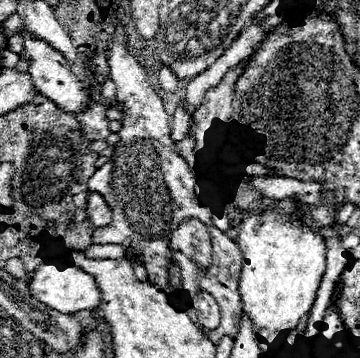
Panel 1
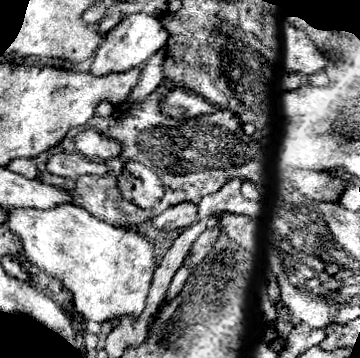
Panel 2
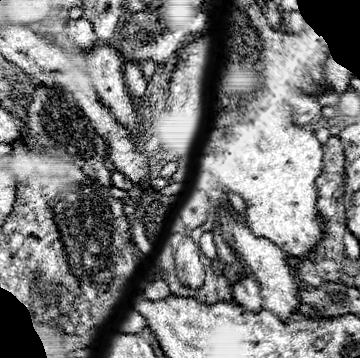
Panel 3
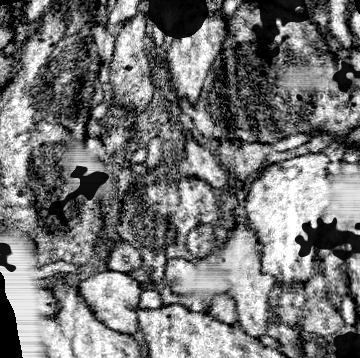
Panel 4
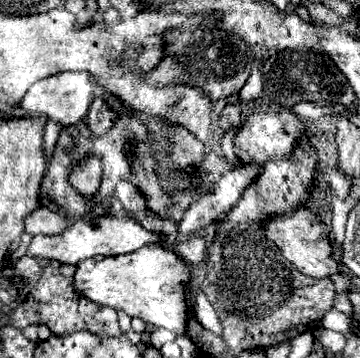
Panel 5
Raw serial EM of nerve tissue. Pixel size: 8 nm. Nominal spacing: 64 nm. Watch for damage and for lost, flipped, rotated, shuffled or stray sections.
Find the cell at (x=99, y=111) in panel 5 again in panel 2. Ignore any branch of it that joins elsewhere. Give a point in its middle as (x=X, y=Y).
(x=181, y=104)

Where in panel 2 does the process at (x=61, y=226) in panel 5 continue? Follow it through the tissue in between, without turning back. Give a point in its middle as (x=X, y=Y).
(x=23, y=166)

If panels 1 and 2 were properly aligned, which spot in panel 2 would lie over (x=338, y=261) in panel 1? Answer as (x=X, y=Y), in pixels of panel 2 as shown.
(x=75, y=323)

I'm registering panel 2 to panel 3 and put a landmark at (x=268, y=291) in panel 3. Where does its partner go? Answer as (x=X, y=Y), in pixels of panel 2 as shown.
(x=19, y=177)

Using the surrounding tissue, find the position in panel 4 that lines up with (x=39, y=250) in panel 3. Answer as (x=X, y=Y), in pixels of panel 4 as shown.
(x=9, y=206)

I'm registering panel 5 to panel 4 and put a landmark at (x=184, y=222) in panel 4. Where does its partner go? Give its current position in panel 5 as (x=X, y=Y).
(x=146, y=181)

